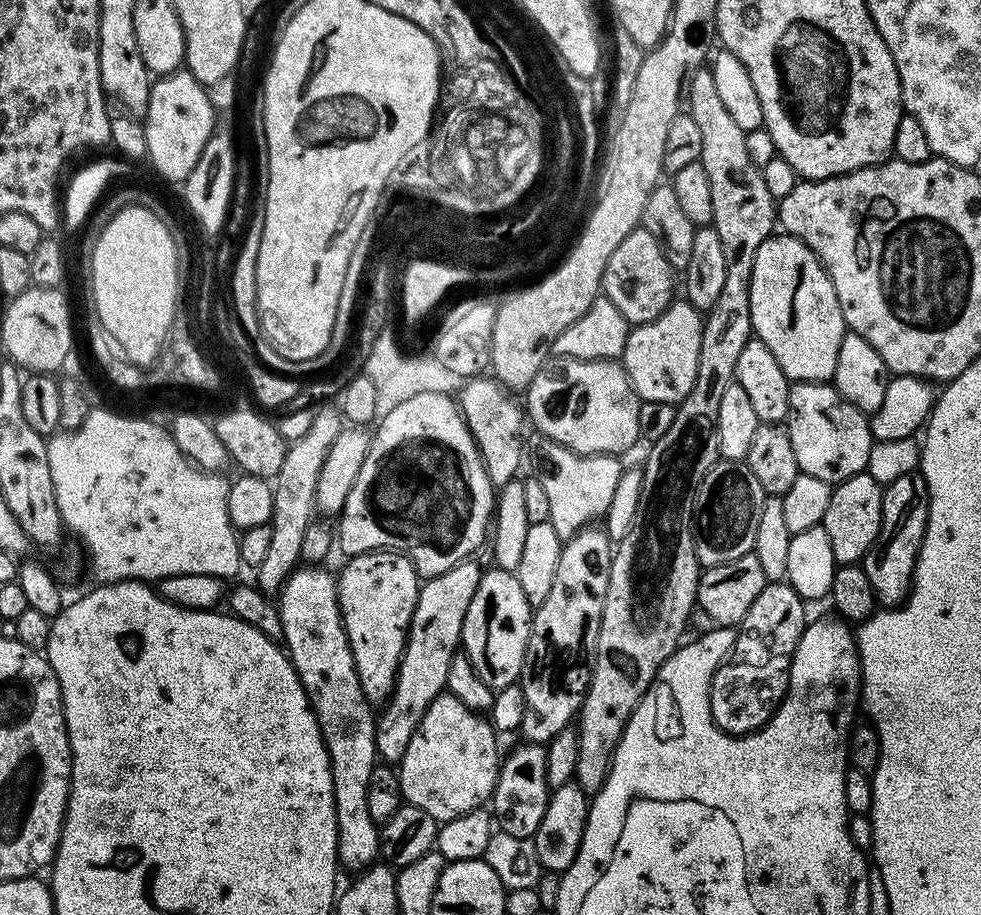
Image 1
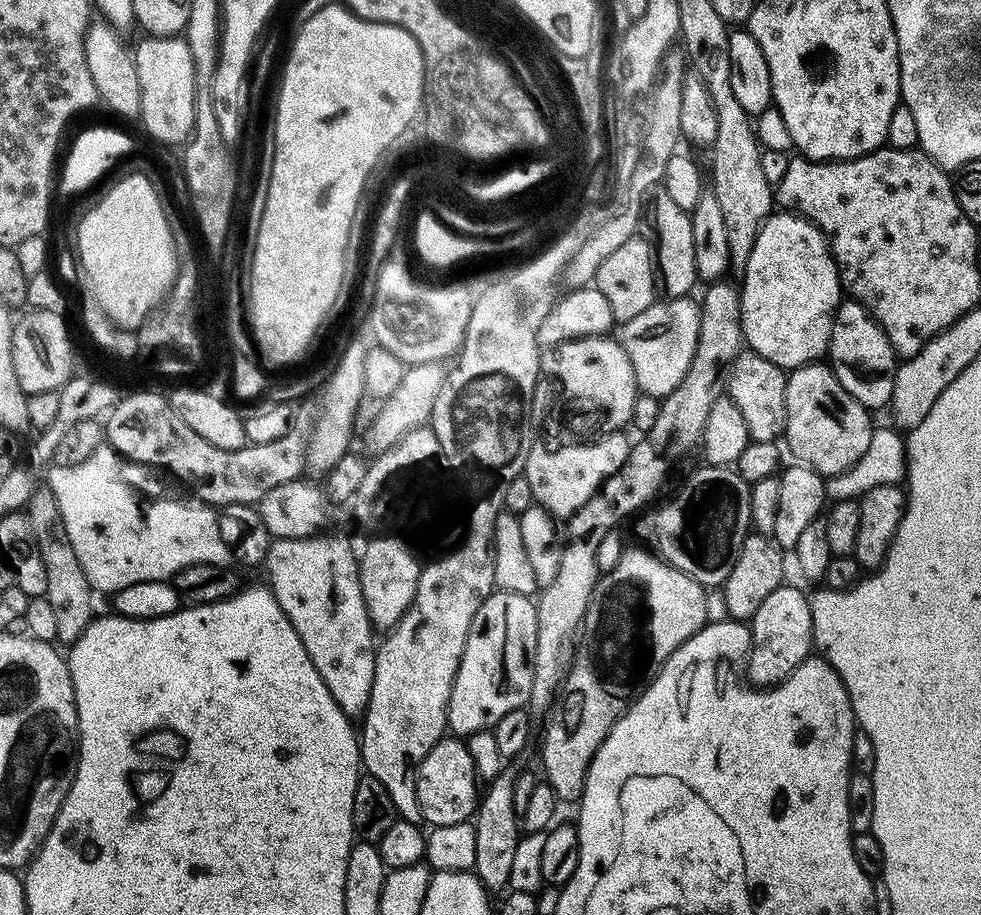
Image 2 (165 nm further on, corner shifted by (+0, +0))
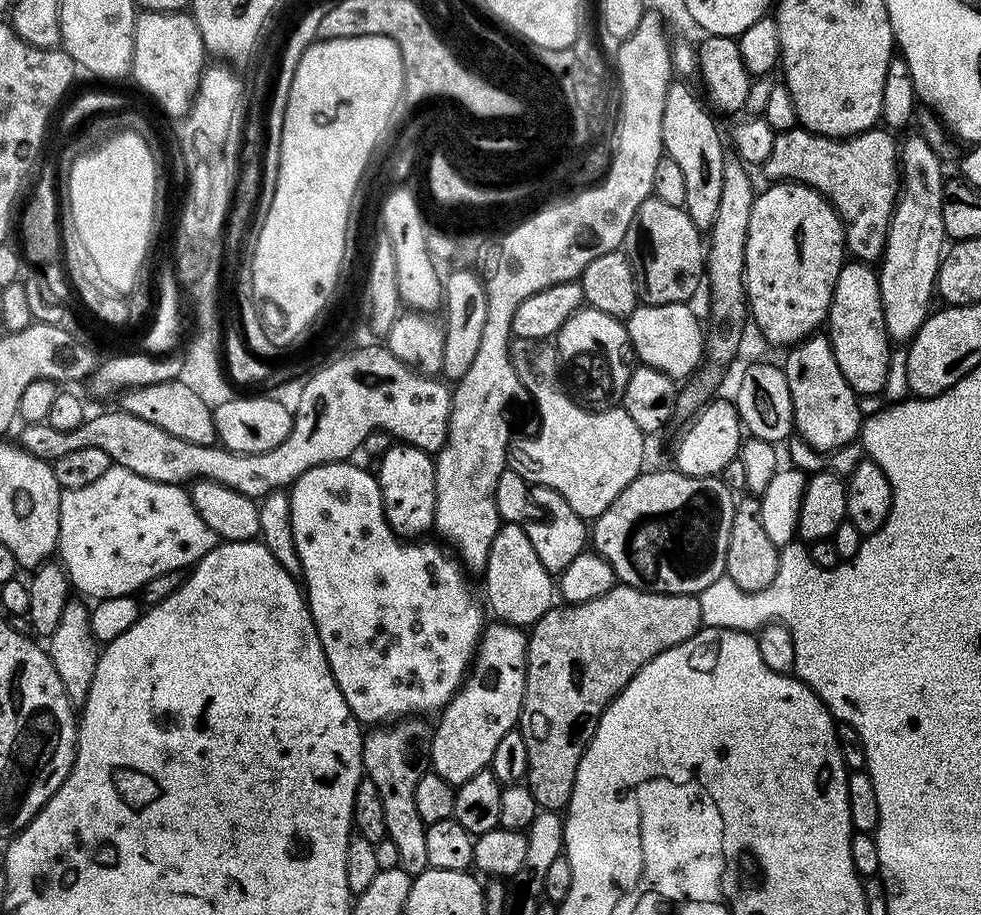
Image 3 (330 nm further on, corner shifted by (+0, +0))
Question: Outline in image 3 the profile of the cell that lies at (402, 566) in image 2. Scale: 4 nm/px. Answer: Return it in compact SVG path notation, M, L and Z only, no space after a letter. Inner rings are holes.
M403 442L393 443L383 456L379 457L380 469L375 469L376 481L380 483L380 493L384 503L384 513L397 536L401 538L420 538L427 528L436 523L436 462L431 452L423 452L418 446Z

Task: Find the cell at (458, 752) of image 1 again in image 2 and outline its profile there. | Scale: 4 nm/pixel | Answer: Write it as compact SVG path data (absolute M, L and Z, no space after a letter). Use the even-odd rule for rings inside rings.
M445 738L436 743L416 767L418 806L424 815L423 823L437 828L454 826L454 822L471 821L478 803L478 777L474 758L470 758L467 743L460 738Z

